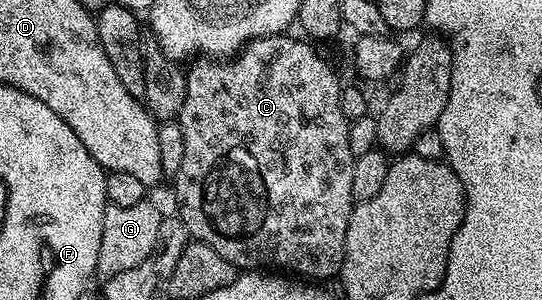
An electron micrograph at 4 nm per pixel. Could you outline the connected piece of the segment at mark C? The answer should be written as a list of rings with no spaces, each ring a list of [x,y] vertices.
[[[291,36],[258,37],[256,41],[244,45],[230,59],[199,59],[194,62],[196,65],[192,69],[186,70],[185,107],[181,107],[177,118],[181,135],[185,135],[185,155],[181,159],[181,171],[177,171],[173,178],[175,201],[179,204],[177,216],[194,240],[213,247],[213,251],[229,259],[236,270],[286,271],[303,279],[328,279],[336,276],[343,265],[345,231],[349,227],[349,215],[353,208],[351,192],[355,157],[349,151],[349,122],[341,111],[341,80],[327,66],[326,59],[314,49],[315,45],[310,40],[298,41]]]

